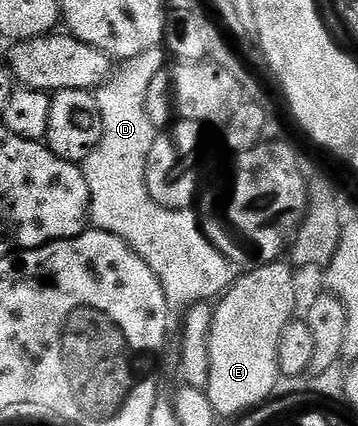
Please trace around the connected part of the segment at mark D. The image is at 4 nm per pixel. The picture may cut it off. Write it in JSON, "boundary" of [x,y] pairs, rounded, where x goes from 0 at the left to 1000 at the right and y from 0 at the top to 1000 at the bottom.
{"boundary":[[[455,113],[397,120],[397,129],[374,129],[358,143],[332,146],[313,178],[265,211],[274,261],[285,261],[285,326],[263,354],[229,380],[240,411],[240,439],[251,439],[251,519],[260,531],[330,561],[349,566],[374,592],[441,646],[441,664],[453,664],[453,683],[464,683],[472,728],[522,728],[528,716],[550,716],[559,707],[584,711],[634,688],[665,648],[665,624],[609,580],[598,580],[589,561],[570,549],[564,519],[545,498],[522,491],[458,491],[427,467],[408,430],[408,383],[419,354],[441,319],[441,296],[419,289],[419,270],[408,270],[408,223],[419,214],[419,195],[430,195],[430,176],[461,169]]]}

